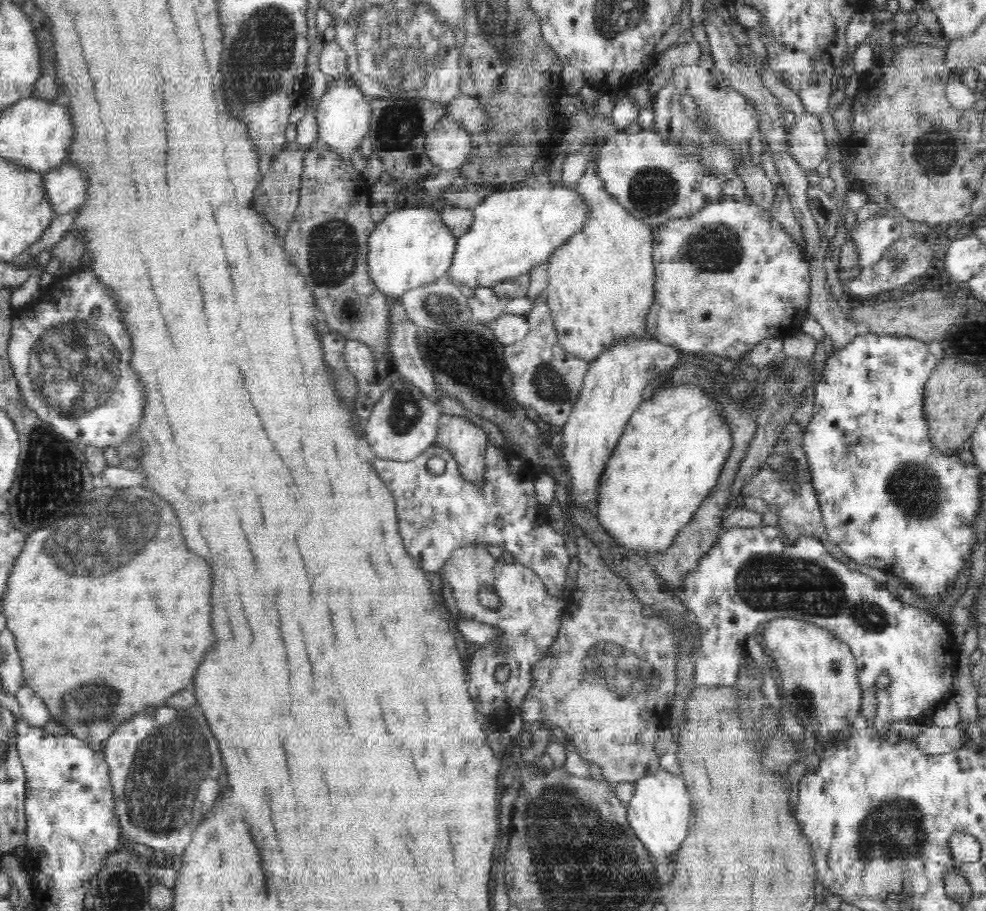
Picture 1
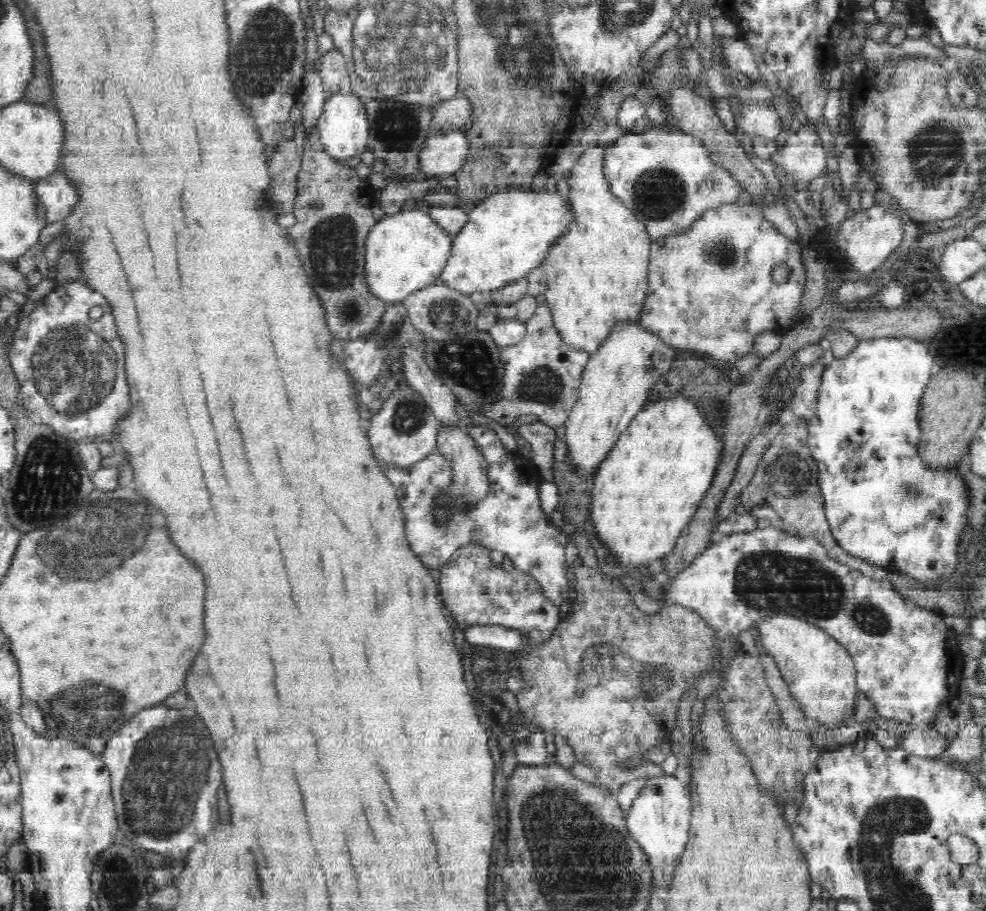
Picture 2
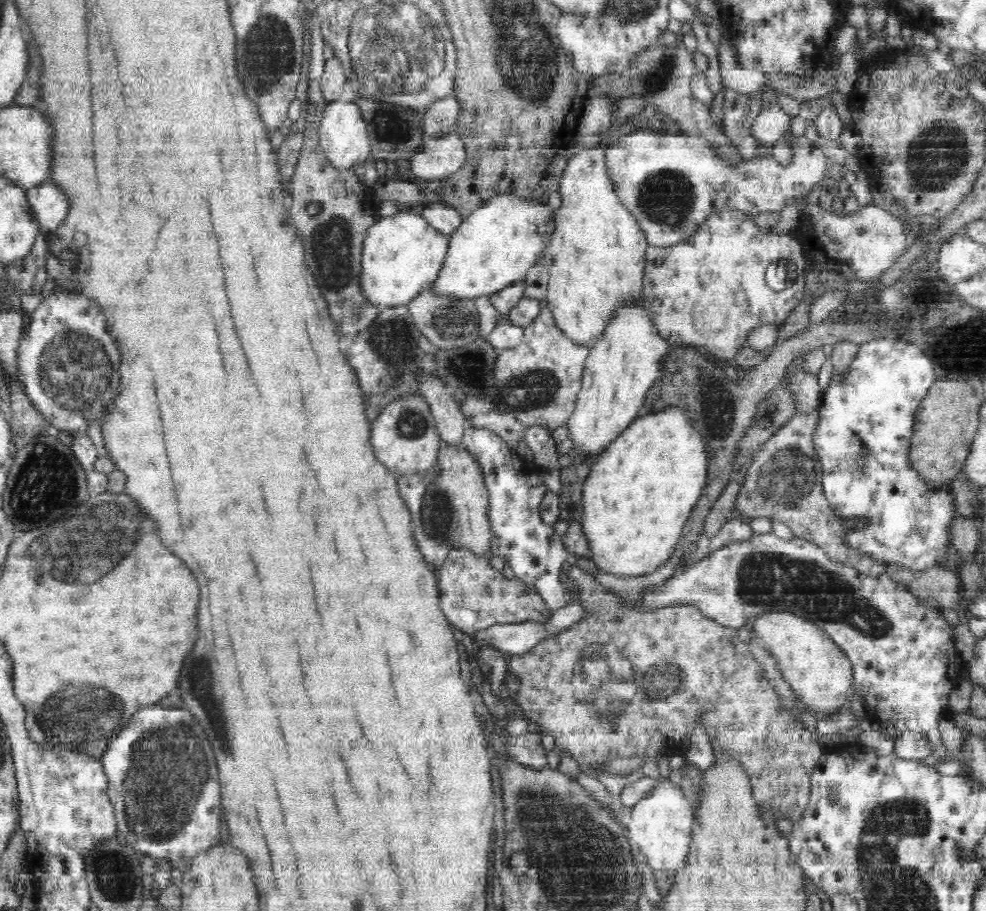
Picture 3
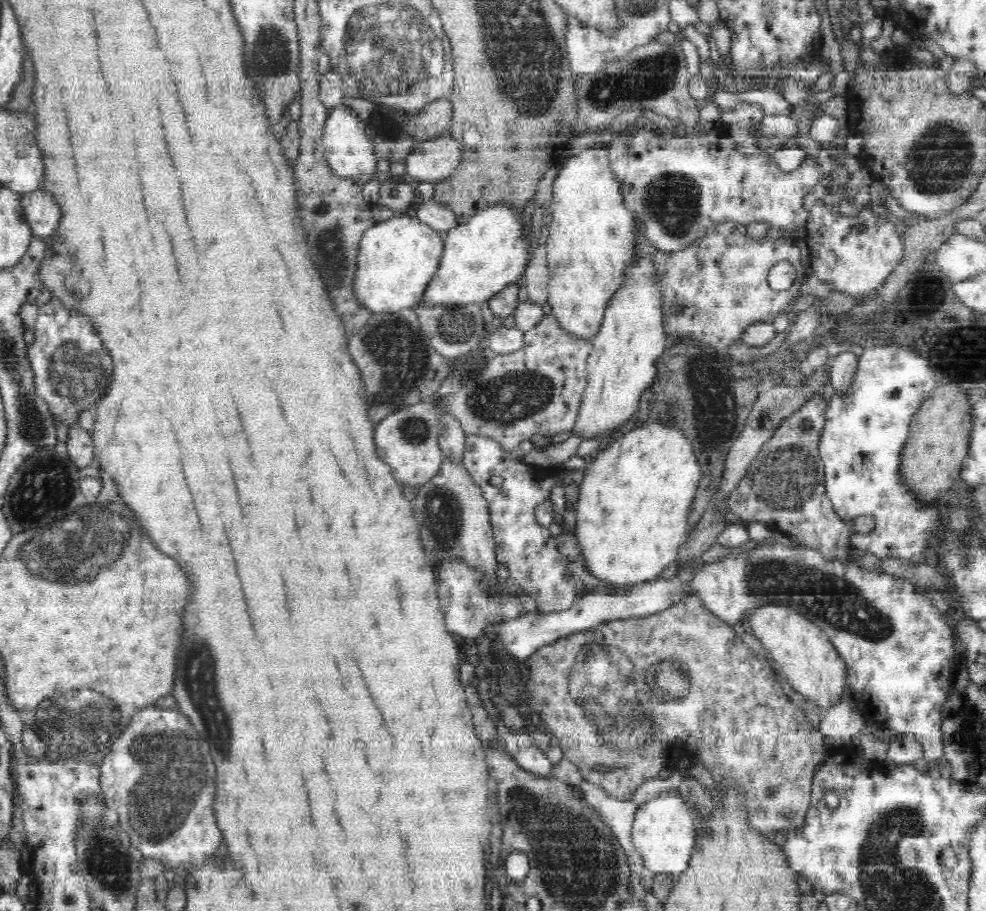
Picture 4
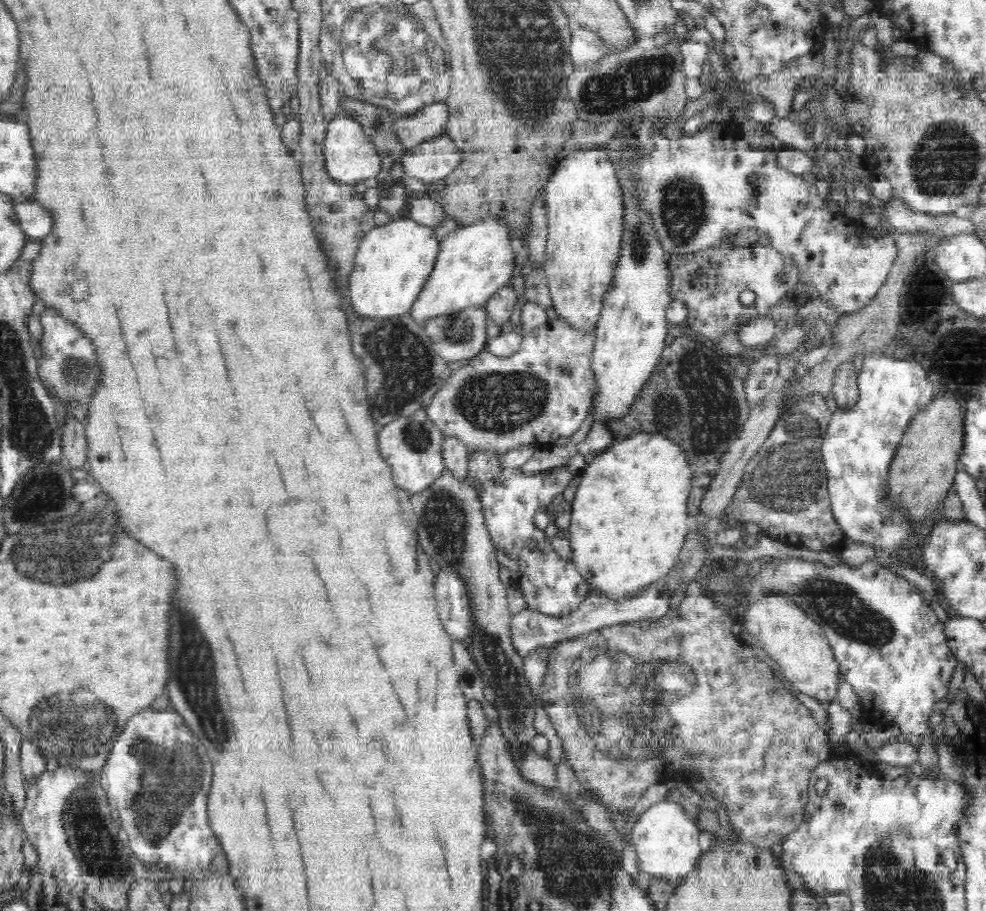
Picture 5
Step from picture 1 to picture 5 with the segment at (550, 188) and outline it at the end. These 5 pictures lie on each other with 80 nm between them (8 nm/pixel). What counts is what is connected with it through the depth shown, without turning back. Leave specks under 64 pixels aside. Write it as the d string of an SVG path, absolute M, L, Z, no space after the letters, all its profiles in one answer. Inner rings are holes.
M486 216L472 225L463 225L441 242L436 264L427 284L409 310L418 324L426 324L438 315L450 315L468 306L484 306L514 274L514 254L510 246L510 228L498 216Z

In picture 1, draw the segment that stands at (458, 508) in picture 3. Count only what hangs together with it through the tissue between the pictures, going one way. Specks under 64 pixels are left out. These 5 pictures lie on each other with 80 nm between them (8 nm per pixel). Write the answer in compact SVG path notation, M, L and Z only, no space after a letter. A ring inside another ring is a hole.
M441 414L435 444L450 452L464 480L482 486L486 438L480 426L456 415Z

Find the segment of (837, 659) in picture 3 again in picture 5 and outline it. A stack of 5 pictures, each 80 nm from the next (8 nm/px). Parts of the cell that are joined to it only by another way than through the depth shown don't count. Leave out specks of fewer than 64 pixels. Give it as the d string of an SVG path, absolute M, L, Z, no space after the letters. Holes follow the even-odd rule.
M764 595L751 602L742 612L746 630L755 637L756 643L767 650L773 662L779 664L785 679L798 693L816 698L823 706L832 702L838 688L839 664L834 658L822 627L798 607L786 595Z

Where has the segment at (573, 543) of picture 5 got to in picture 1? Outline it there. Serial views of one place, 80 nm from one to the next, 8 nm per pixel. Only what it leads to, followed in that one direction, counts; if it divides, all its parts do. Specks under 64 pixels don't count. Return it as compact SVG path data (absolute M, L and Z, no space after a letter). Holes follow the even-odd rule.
M659 386L650 399L638 404L598 483L596 516L618 546L638 554L670 548L678 532L690 522L701 502L717 486L720 471L733 448L733 439L728 421L721 416L716 404L698 386L664 386L664 390Z

